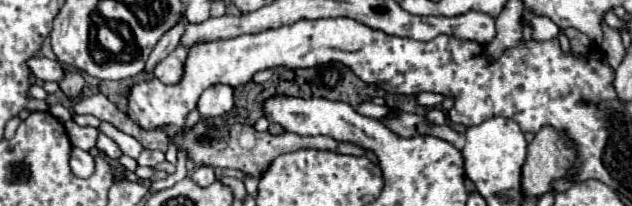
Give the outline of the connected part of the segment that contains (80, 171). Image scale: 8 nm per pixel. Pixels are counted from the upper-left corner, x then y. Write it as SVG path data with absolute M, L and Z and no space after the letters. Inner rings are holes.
M74 147L74 151L70 153L70 169L78 177L90 177L94 173L94 159L90 157L90 153Z

